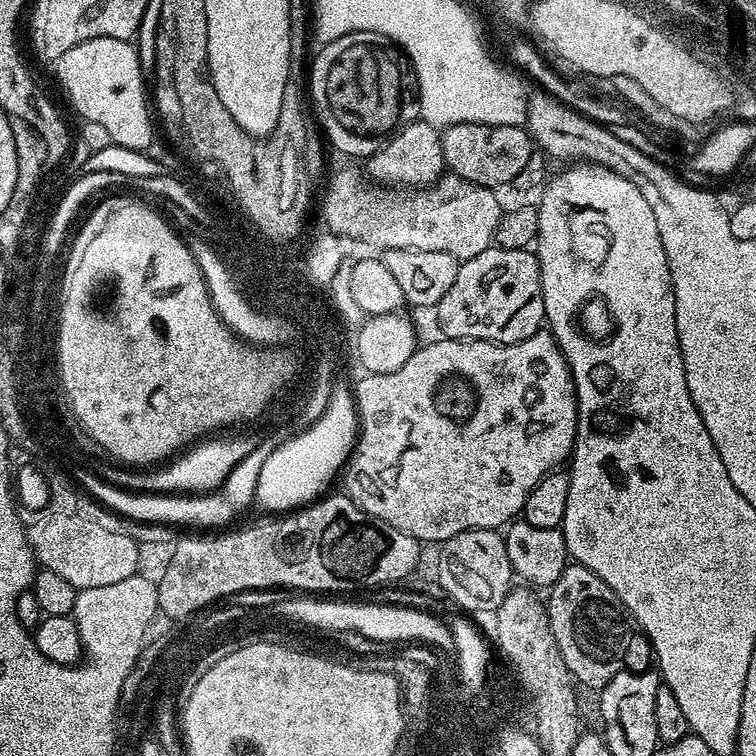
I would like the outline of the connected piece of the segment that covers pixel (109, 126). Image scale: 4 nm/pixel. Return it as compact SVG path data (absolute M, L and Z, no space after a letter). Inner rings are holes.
M90 38L90 42L66 50L66 54L55 61L54 68L81 121L98 122L110 133L113 145L143 152L154 140L154 116L150 111L149 93L148 96L144 93L144 72L134 45L118 38Z

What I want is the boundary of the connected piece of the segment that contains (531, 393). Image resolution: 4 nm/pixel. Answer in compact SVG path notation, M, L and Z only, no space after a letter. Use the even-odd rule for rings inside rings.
M547 330L538 331L530 338L526 338L522 342L514 342L513 344L491 344L485 340L449 340L447 338L436 338L433 344L428 344L425 348L424 345L417 347L415 354L410 358L406 358L405 364L398 366L398 370L390 370L390 374L365 374L362 378L362 383L354 388L354 395L356 398L356 414L358 417L358 435L356 438L356 446L353 448L352 455L349 456L348 463L342 472L342 479L344 478L343 491L356 503L360 511L370 514L376 520L381 520L383 524L394 526L395 530L402 530L402 534L410 534L417 542L425 542L424 540L443 542L471 528L500 530L513 523L523 513L524 503L530 494L530 490L534 490L534 486L538 486L538 482L542 482L542 478L547 476L549 472L557 471L563 465L560 463L563 460L565 463L571 457L572 448L576 445L576 387L572 381L572 370L569 368L566 358L560 353L560 348L556 345L556 339Z

